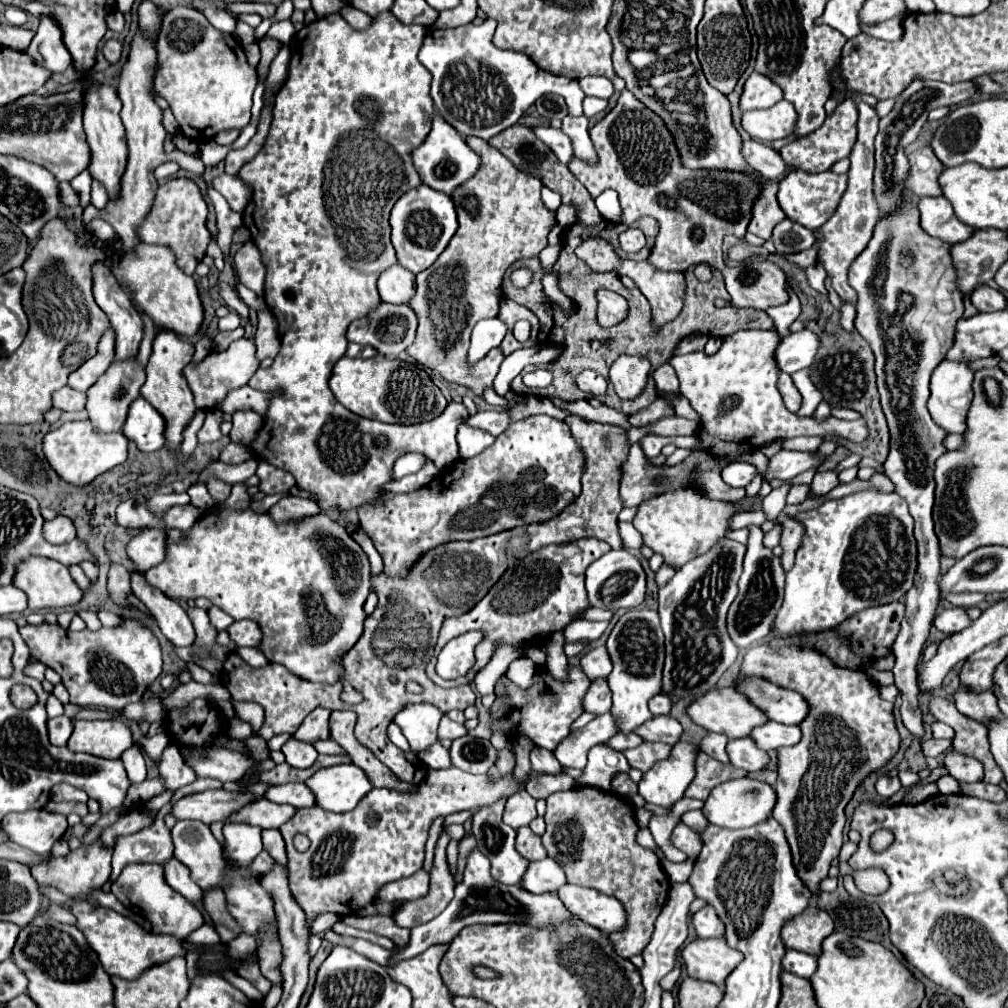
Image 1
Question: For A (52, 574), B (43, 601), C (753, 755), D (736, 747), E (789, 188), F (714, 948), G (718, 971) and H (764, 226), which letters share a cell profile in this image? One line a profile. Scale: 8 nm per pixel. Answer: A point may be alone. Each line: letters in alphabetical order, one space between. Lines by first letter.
A B
C D
E
F G
H

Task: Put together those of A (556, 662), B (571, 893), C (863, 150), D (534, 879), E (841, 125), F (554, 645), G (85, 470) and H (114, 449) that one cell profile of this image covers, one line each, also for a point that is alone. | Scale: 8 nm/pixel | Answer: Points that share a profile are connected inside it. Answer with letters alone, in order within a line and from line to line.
A F
B
C
D
E
G H

